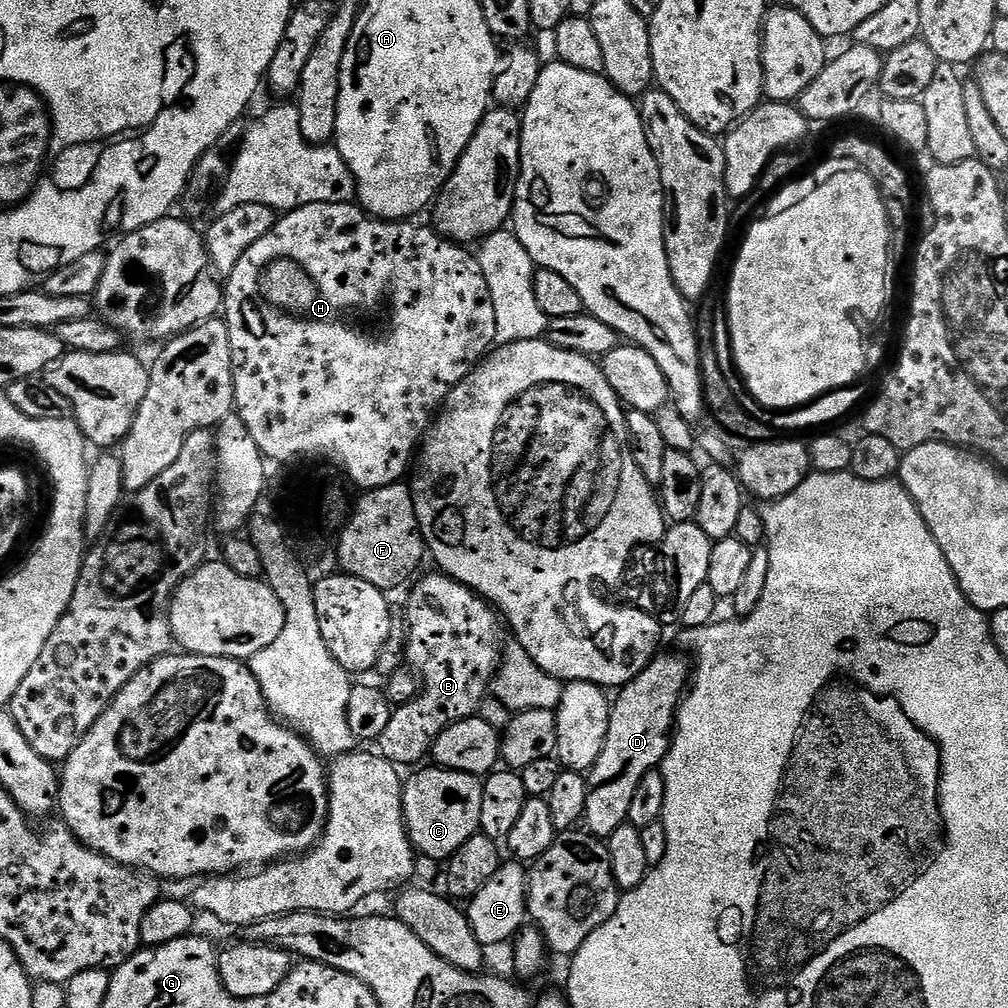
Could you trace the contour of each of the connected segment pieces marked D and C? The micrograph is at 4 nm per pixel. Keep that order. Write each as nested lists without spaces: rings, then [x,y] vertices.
[[[658,654],[629,684],[615,693],[610,726],[598,762],[587,773],[588,793],[583,823],[597,838],[607,838],[628,823],[634,790],[646,774],[657,771],[672,744],[676,713],[690,684],[690,664],[680,656]]]
[[[421,767],[404,784],[404,824],[412,847],[421,857],[447,861],[466,841],[480,832],[482,818],[481,777],[465,772],[455,772],[449,768]]]

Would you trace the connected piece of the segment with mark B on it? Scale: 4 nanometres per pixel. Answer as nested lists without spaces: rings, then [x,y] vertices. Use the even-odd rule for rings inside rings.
[[[435,575],[424,576],[413,586],[412,593],[408,596],[408,608],[406,607],[406,660],[422,681],[422,687],[410,703],[401,704],[393,711],[390,723],[386,725],[386,730],[382,730],[378,741],[379,755],[385,756],[390,763],[397,766],[419,765],[419,760],[431,753],[442,730],[446,730],[454,722],[479,713],[480,703],[489,695],[490,685],[502,659],[500,628],[496,625],[498,616],[492,605],[483,596],[476,595],[471,588],[453,580],[451,576]]]

